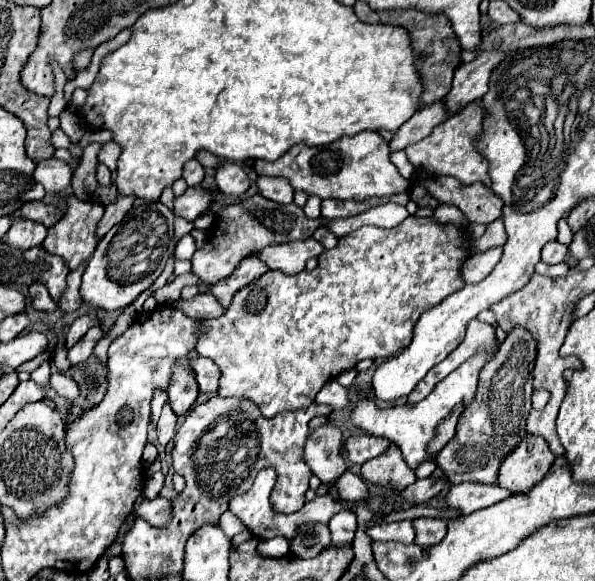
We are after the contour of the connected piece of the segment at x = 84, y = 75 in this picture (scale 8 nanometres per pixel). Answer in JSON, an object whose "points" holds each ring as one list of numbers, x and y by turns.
{"points":[[126,28,113,39,104,42,95,49,89,67,83,71,78,71,75,79,67,81,64,86,64,97,67,100,67,106,71,104,72,94,76,88,83,88,85,90,90,88,97,76,102,59,106,56,106,54,125,44,129,40,131,34,131,28]]}

